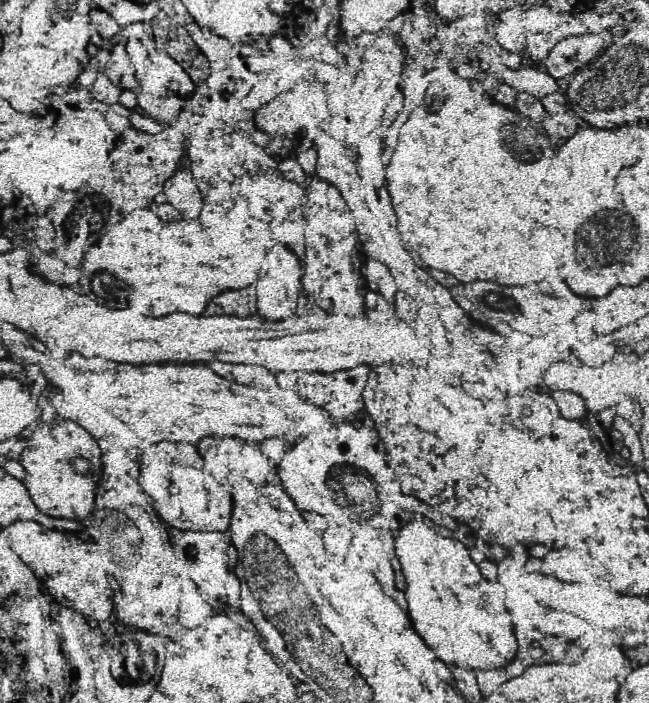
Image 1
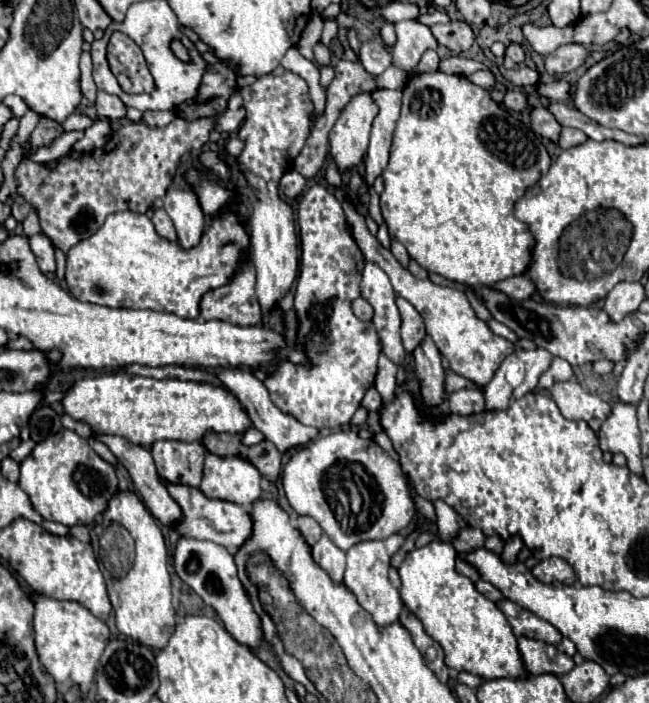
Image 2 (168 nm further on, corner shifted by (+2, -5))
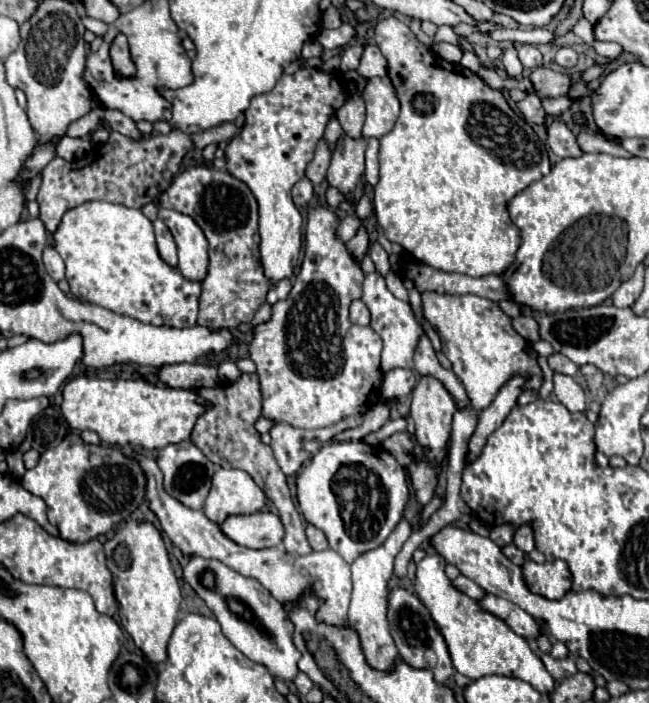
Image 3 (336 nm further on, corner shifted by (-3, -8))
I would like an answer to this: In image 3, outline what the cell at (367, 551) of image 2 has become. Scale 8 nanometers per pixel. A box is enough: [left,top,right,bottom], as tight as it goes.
[349,520,411,670]

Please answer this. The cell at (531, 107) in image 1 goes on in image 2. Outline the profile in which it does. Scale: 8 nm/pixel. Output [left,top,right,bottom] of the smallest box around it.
[530,107,562,143]

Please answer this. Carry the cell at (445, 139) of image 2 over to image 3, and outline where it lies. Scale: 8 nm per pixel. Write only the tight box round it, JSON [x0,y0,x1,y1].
[373,16,549,278]

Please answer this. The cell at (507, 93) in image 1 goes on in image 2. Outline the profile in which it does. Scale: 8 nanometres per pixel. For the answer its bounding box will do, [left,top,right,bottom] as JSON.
[504,91,528,111]

